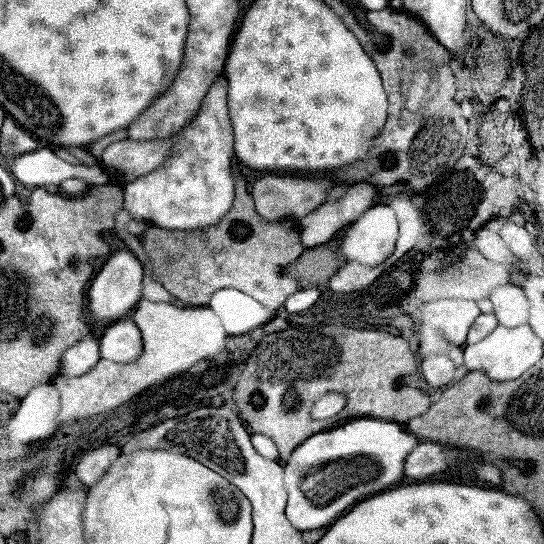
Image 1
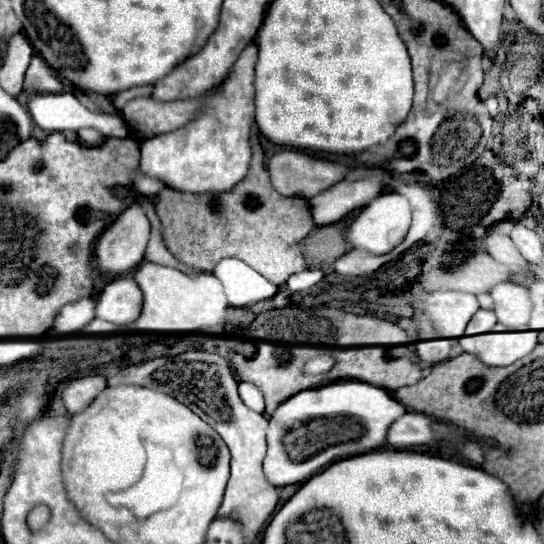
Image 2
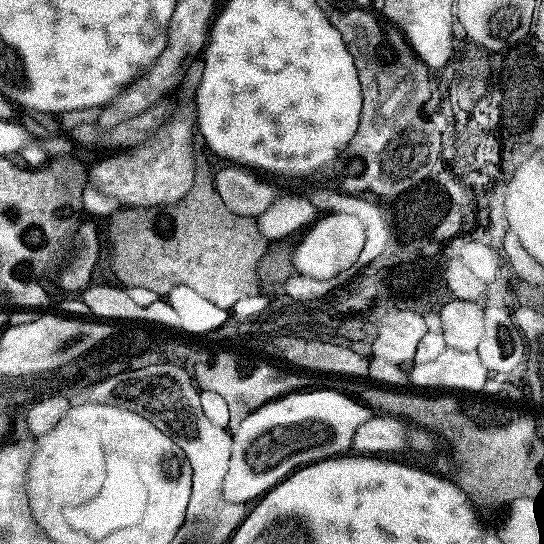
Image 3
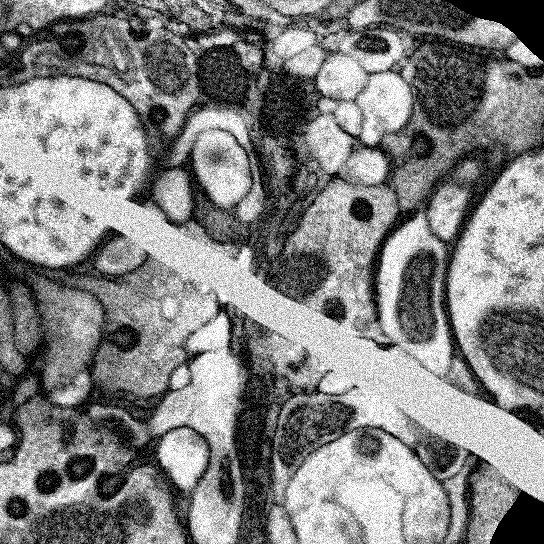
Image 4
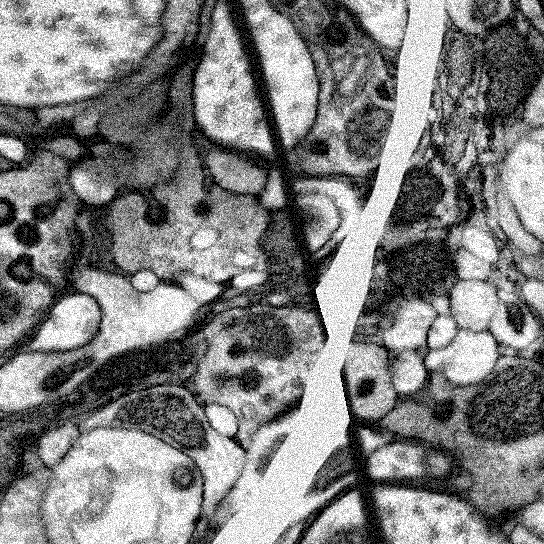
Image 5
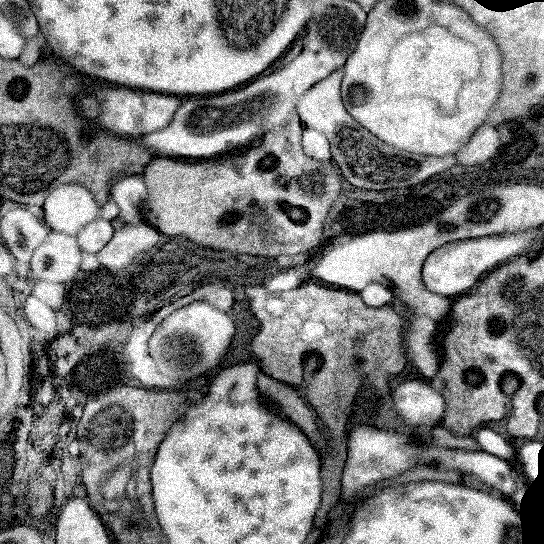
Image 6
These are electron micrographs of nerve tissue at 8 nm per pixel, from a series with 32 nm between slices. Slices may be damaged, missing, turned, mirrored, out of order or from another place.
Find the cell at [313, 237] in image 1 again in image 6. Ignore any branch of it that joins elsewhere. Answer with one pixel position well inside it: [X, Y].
[235, 491]

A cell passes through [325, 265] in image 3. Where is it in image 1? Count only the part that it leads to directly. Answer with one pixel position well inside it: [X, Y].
[370, 240]

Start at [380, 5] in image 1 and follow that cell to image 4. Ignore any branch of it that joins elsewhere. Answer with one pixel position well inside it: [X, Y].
[11, 40]

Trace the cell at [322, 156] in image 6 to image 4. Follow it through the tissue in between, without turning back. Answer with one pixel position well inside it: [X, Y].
[336, 382]

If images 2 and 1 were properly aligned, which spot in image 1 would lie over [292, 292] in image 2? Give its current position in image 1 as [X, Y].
[290, 315]

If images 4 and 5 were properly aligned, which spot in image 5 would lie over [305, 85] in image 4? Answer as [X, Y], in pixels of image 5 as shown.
[447, 275]

